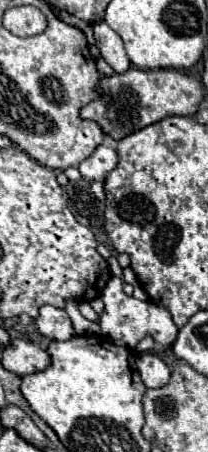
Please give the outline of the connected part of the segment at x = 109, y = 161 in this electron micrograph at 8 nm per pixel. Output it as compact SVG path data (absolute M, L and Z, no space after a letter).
M99 145L95 149L95 153L91 157L87 157L81 165L79 165L79 173L83 175L85 181L93 183L93 181L105 181L107 175L117 167L119 163L119 155L113 147L107 145Z

